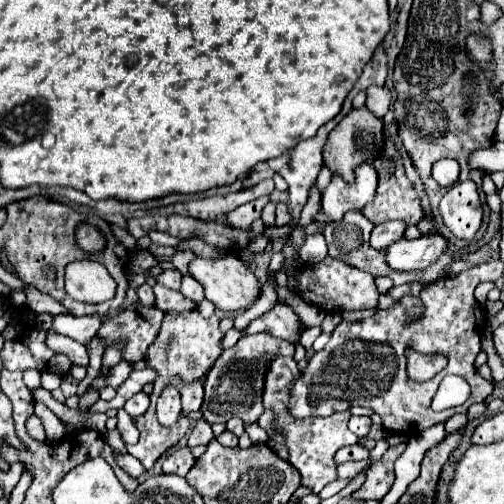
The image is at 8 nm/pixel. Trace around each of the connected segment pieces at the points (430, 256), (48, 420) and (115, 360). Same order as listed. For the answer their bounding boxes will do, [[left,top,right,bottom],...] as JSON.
[[385,234,447,270],[34,402,65,440],[102,346,123,366]]

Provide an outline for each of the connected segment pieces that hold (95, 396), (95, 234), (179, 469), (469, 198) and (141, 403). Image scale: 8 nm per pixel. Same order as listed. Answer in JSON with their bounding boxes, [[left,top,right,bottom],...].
[[78,388,99,410],[75,224,105,254],[163,446,195,476],[439,180,483,240],[123,392,149,416]]

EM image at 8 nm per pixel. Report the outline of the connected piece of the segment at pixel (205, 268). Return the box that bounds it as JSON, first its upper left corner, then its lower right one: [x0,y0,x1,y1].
[189,250,261,312]

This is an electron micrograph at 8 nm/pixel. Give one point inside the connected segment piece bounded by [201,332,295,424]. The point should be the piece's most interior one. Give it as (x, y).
(234, 387)

